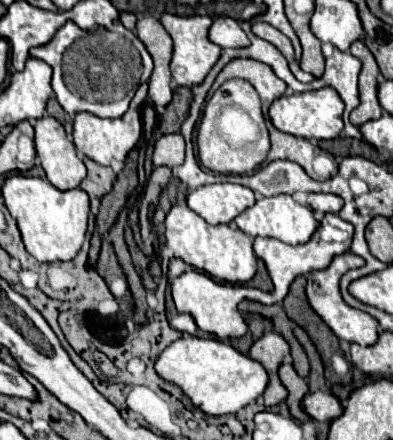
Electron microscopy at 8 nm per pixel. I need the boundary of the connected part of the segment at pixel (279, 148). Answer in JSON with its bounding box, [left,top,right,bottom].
[266,125,320,175]

